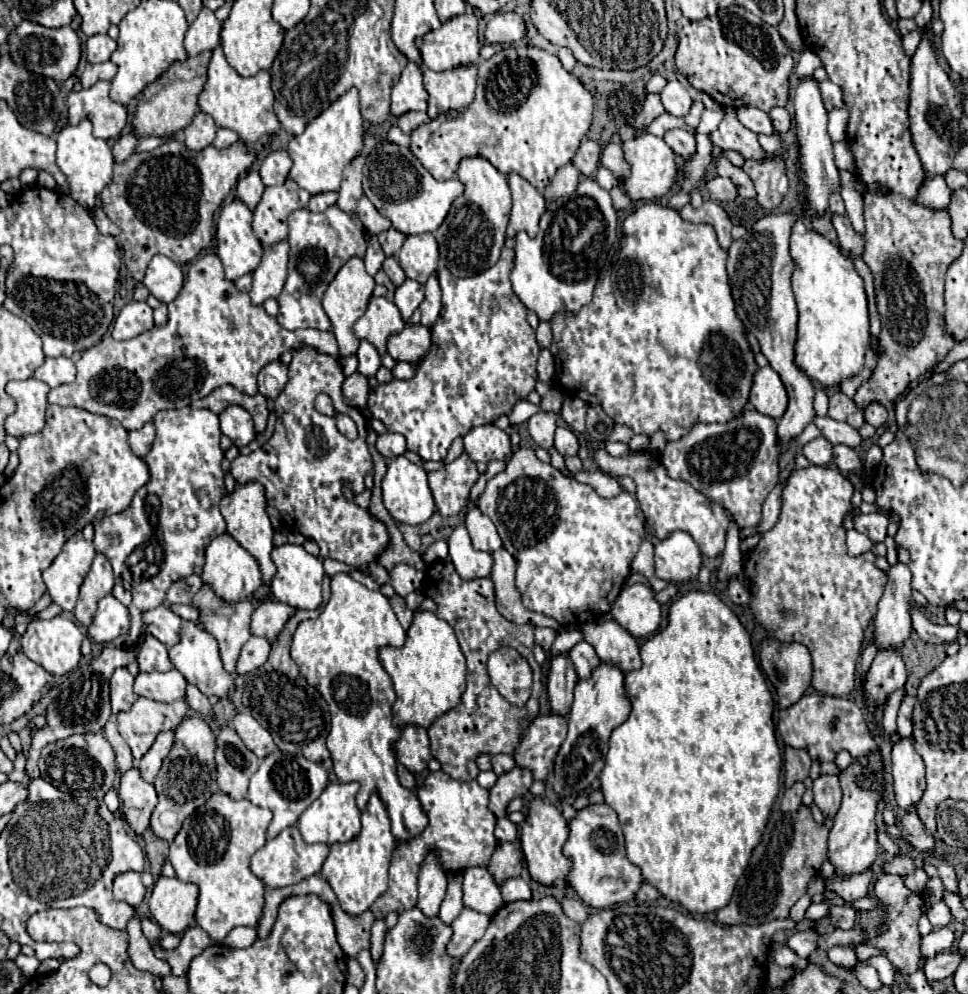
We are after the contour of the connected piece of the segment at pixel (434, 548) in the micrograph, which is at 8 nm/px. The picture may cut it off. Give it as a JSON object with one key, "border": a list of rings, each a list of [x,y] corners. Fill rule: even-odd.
{"border":[[[438,540],[432,544],[426,553],[422,554],[422,560],[426,565],[430,565],[430,556],[436,557],[438,560],[446,560],[448,558],[448,544],[446,540]]]}

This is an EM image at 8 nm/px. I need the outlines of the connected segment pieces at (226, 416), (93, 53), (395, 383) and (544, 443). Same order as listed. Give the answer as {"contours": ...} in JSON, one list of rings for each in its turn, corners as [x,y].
{"contours":[[[[240,405],[226,407],[220,413],[220,431],[234,441],[236,447],[246,447],[254,439],[254,423],[252,415]]],[[[94,35],[86,43],[86,51],[88,51],[88,61],[90,63],[108,61],[114,49],[116,49],[116,41],[110,39],[108,35]]],[[[504,247],[502,249],[502,255],[498,259],[496,265],[492,265],[488,271],[482,271],[480,275],[474,275],[474,277],[466,277],[466,279],[460,279],[460,277],[454,277],[448,269],[440,269],[438,271],[438,279],[440,279],[440,287],[442,287],[442,311],[440,311],[440,319],[430,327],[430,335],[432,335],[432,345],[430,345],[430,351],[426,353],[426,357],[422,361],[416,363],[416,373],[412,379],[406,379],[406,381],[398,381],[398,379],[392,379],[388,383],[378,383],[378,387],[370,387],[370,395],[368,395],[368,409],[372,411],[372,417],[374,419],[380,419],[388,431],[394,431],[394,433],[400,433],[406,437],[406,443],[408,443],[408,451],[414,451],[416,455],[420,455],[424,461],[440,461],[446,457],[452,441],[456,437],[464,437],[470,429],[478,427],[478,425],[486,425],[486,423],[494,423],[500,415],[508,415],[512,411],[512,407],[526,399],[528,393],[534,389],[536,381],[538,381],[538,373],[536,373],[536,361],[538,361],[538,353],[540,353],[540,347],[538,347],[538,341],[536,341],[536,331],[528,325],[526,321],[526,307],[524,303],[520,303],[518,295],[512,291],[512,285],[510,285],[510,271],[512,271],[512,263],[514,263],[514,249],[508,249]]],[[[536,413],[528,419],[528,433],[532,435],[532,439],[542,447],[542,449],[550,449],[552,439],[554,439],[554,429],[556,429],[556,419],[560,417],[560,413],[552,415],[552,413]]]]}

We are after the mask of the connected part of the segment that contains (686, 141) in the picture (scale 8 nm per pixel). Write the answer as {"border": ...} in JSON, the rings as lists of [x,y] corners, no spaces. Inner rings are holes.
{"border":[[[670,129],[664,133],[664,141],[672,147],[672,151],[680,157],[688,157],[696,151],[696,139],[686,129]]]}

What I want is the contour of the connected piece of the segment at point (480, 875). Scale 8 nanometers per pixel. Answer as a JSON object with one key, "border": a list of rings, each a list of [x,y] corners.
{"border":[[[470,867],[464,871],[464,905],[486,915],[496,913],[504,905],[500,889],[486,867]]]}

